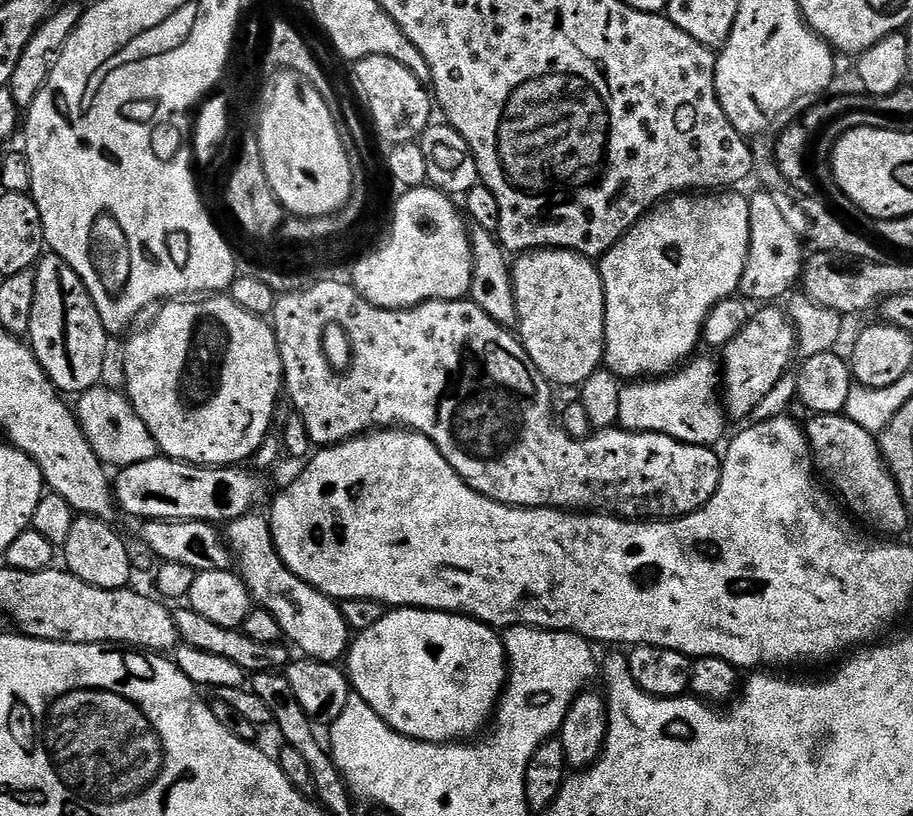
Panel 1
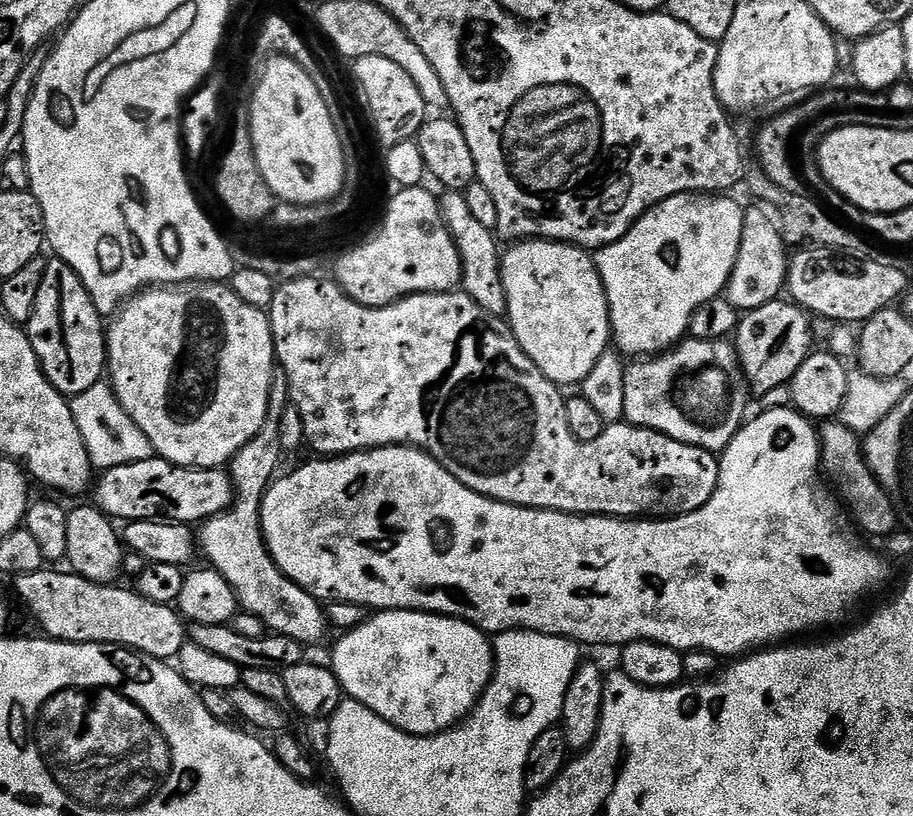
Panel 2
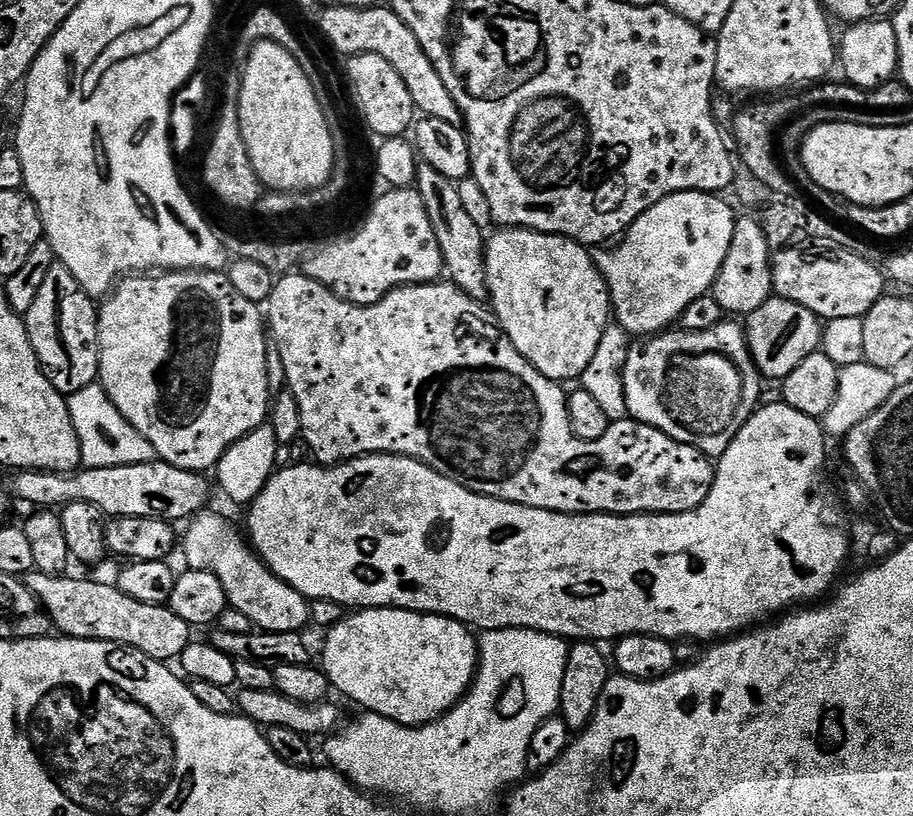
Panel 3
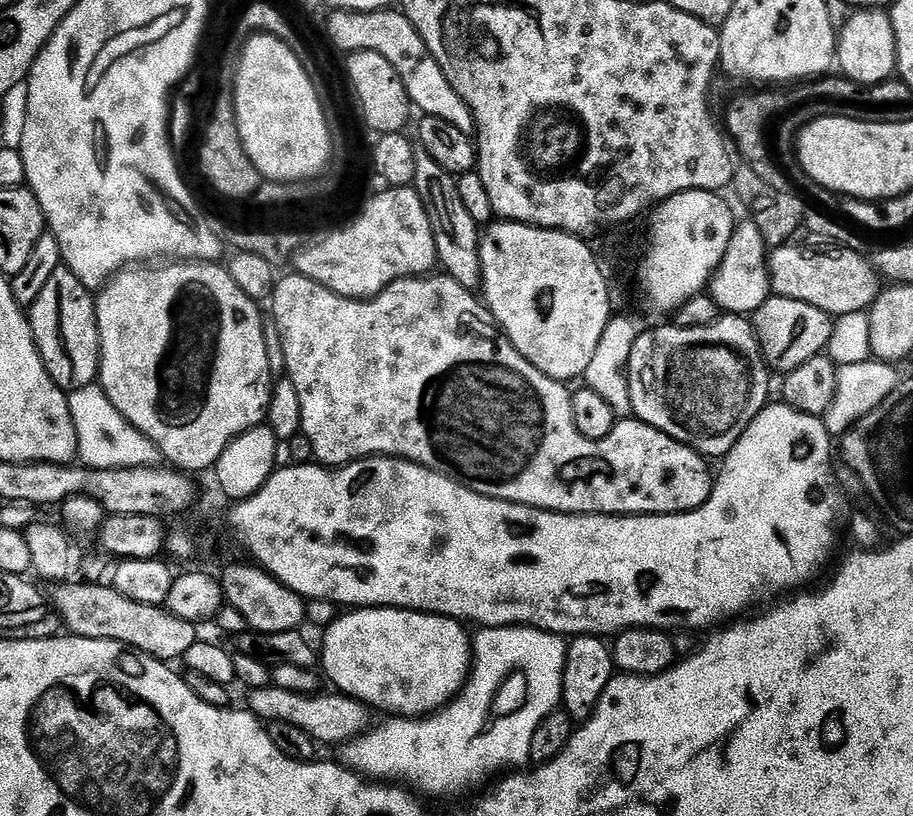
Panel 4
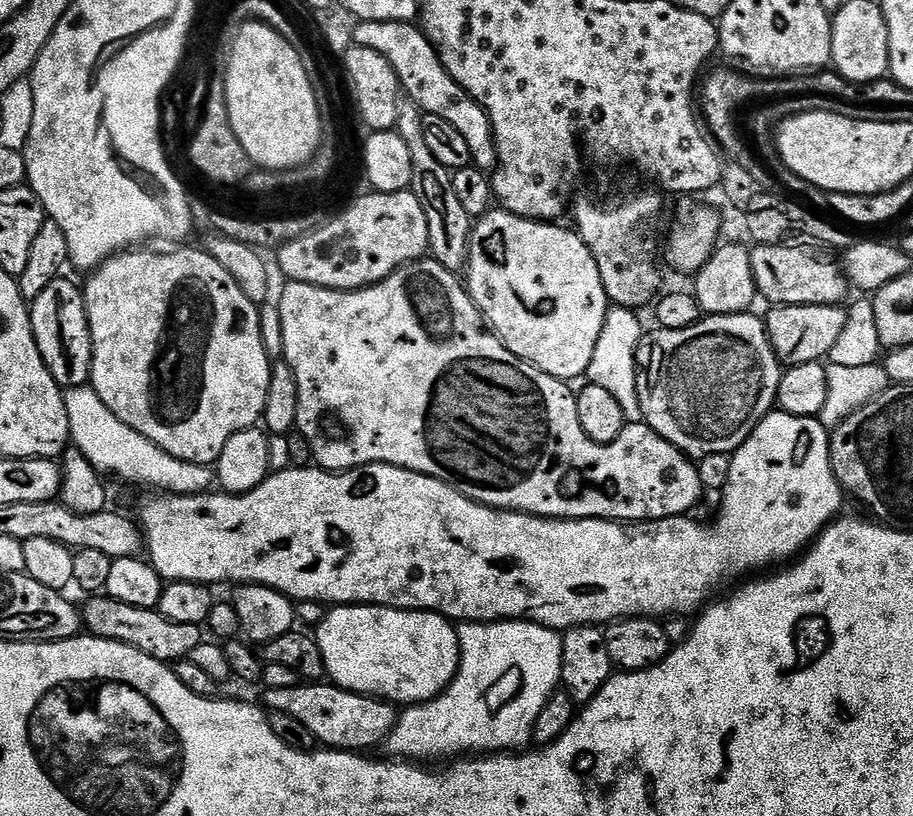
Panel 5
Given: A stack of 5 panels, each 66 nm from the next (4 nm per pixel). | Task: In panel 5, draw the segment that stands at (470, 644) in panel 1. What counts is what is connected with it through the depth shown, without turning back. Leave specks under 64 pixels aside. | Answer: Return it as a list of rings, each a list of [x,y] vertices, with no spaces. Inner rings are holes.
[[[371,604],[336,606],[325,615],[314,635],[322,650],[327,679],[337,688],[363,696],[375,696],[397,706],[422,704],[445,692],[460,668],[460,637],[453,621],[437,612],[414,612],[407,608],[382,608]]]

